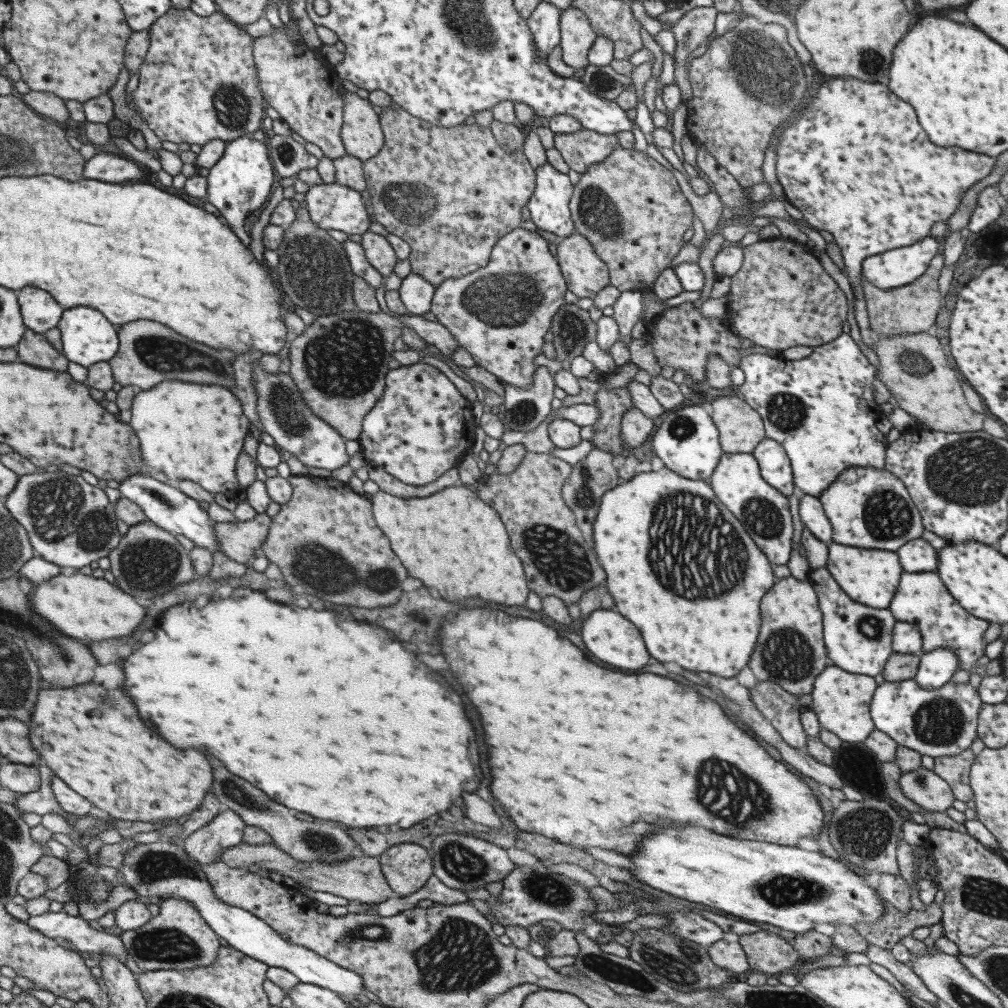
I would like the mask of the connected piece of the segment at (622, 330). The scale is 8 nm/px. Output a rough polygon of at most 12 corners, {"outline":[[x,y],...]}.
{"outline":[[640,291],[620,292],[612,304],[617,341],[628,345],[640,318]]}

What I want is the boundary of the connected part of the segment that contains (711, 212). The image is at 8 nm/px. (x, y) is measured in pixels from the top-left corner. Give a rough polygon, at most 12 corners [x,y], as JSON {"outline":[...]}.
{"outline":[[679,170],[671,172],[692,214],[701,221],[706,237],[717,220],[726,216],[716,193],[694,194]]}

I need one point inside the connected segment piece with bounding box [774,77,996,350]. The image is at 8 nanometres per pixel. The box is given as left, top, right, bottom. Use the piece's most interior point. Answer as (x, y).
(856, 163)

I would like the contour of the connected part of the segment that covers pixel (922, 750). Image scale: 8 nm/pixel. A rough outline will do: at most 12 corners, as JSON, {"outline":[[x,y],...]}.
{"outline":[[883,681],[874,728],[920,755],[955,756],[976,739],[969,681],[925,690]]}

